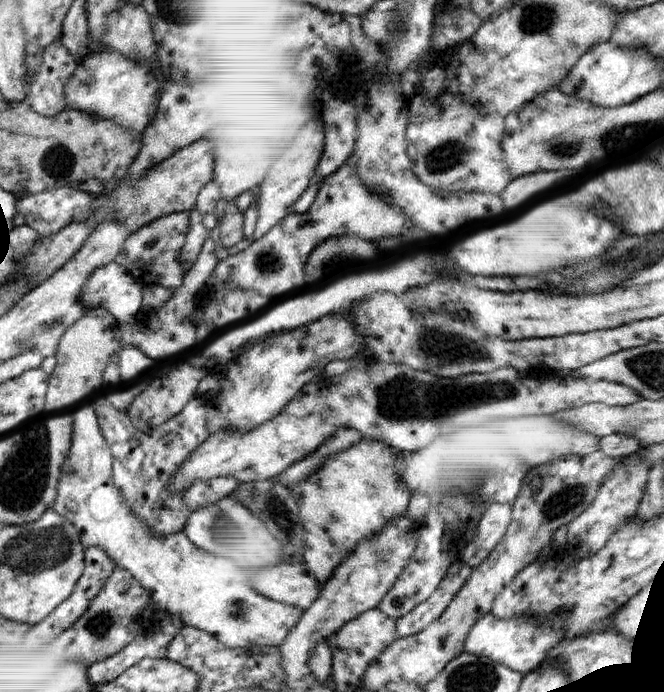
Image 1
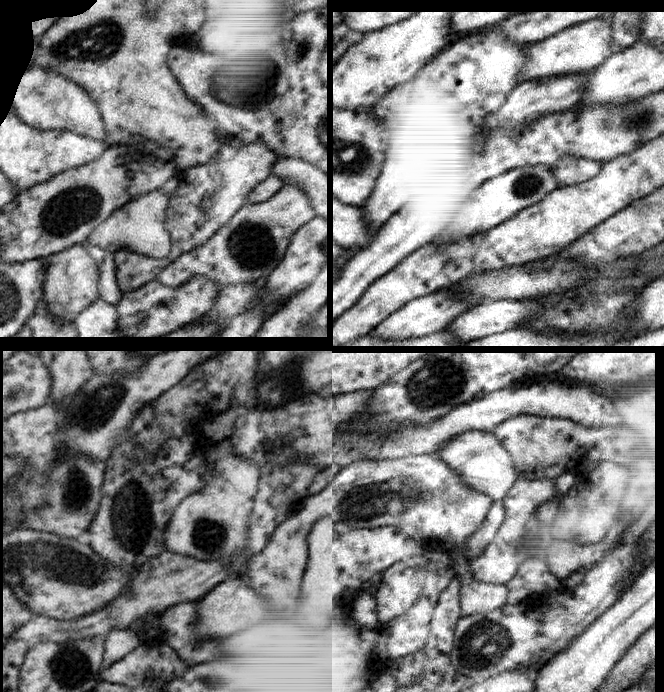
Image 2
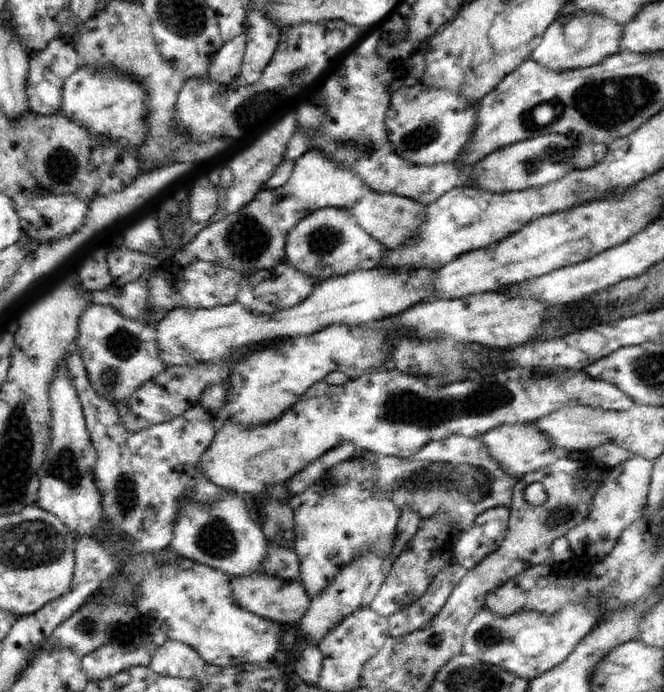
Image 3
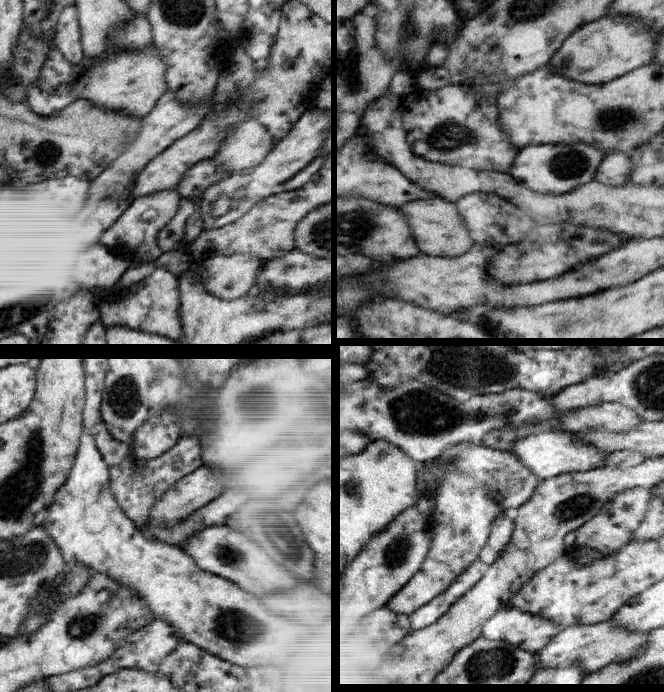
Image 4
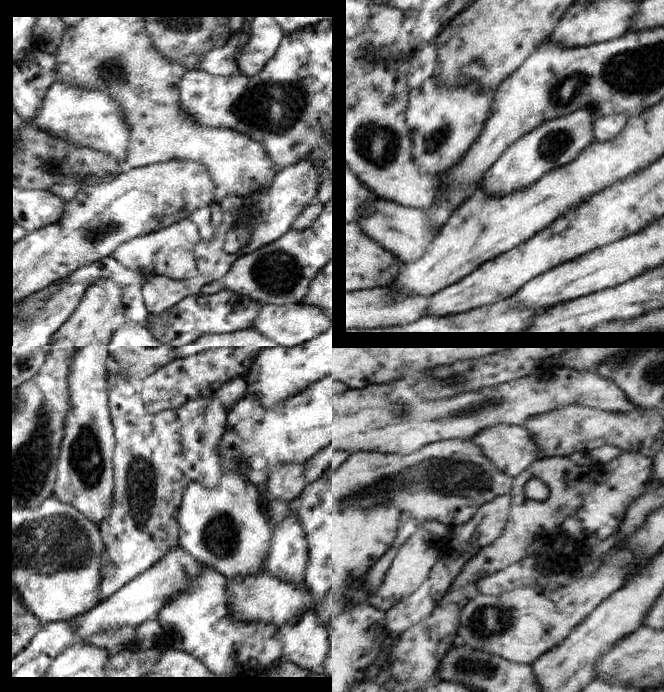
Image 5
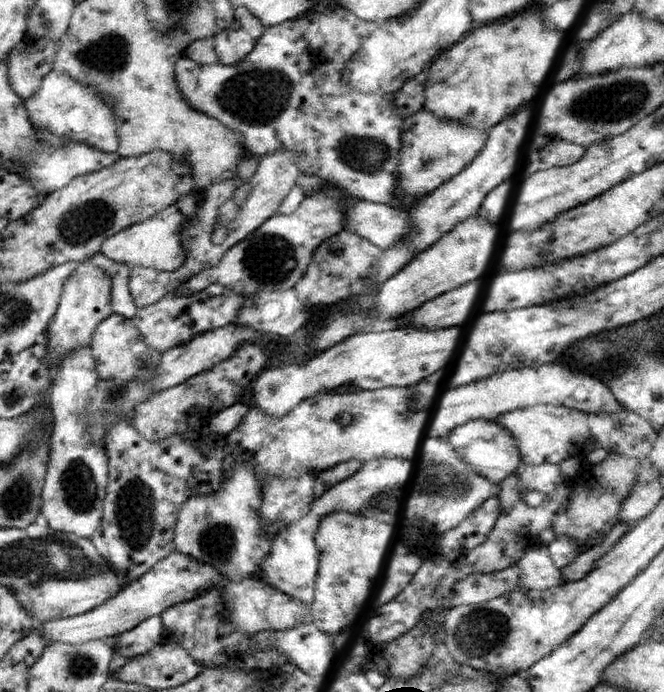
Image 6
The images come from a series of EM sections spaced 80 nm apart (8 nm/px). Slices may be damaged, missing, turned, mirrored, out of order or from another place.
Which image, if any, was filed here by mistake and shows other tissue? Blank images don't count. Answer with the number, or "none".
none

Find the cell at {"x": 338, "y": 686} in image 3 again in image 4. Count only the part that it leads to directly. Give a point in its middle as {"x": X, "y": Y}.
{"x": 384, "y": 630}

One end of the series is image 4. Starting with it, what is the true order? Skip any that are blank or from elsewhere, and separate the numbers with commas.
4, 1, 3, 5, 6, 2

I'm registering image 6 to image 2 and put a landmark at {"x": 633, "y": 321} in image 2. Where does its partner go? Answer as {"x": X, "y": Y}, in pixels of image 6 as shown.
{"x": 619, "y": 305}

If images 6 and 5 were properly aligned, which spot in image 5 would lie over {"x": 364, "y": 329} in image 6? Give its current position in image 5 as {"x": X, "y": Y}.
{"x": 362, "y": 322}

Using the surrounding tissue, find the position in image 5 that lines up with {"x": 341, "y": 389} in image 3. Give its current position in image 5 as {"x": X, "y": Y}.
{"x": 342, "y": 396}

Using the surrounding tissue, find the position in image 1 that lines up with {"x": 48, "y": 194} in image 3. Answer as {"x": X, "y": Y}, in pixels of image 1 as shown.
{"x": 39, "y": 187}

